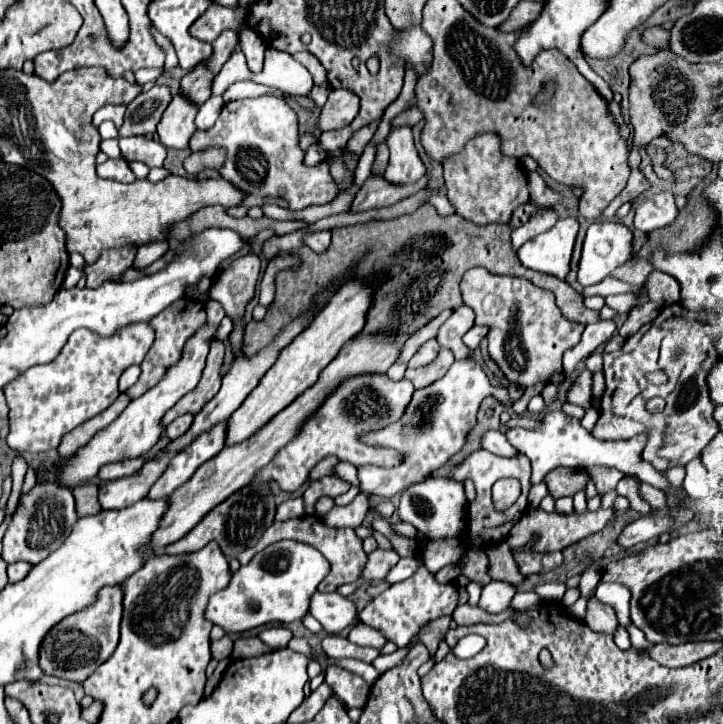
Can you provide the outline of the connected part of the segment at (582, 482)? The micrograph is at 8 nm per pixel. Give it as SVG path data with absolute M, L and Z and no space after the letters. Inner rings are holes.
M552 470L542 480L548 486L550 496L562 498L562 496L574 496L574 492L584 490L586 486L586 474L584 470Z

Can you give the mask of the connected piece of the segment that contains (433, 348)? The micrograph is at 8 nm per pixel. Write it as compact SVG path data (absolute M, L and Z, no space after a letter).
M428 340L428 342L426 342L426 344L422 344L422 346L420 346L420 350L410 358L408 368L418 368L418 366L424 366L426 362L432 362L432 360L436 358L438 350L440 350L438 341Z

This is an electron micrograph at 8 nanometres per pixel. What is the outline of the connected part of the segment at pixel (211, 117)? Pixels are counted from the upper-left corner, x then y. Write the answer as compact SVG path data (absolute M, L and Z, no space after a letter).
M212 96L208 102L204 102L198 110L198 116L196 116L196 128L208 130L210 126L214 126L214 122L218 120L218 116L222 112L222 106L224 106L222 96Z

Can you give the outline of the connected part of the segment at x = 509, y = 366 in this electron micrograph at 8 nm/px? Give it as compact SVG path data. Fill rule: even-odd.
M466 272L460 282L460 292L464 304L474 310L476 324L486 324L490 328L486 336L490 358L500 366L500 370L506 374L510 382L524 388L548 378L552 372L560 372L562 354L580 340L580 334L584 330L582 324L570 322L562 316L562 312L554 302L554 294L516 276L498 276L492 272Z

